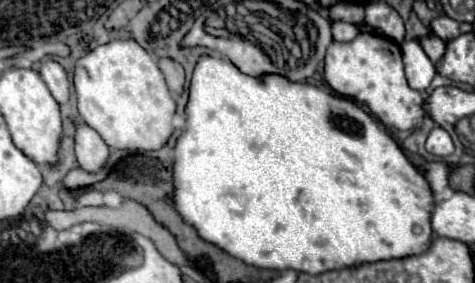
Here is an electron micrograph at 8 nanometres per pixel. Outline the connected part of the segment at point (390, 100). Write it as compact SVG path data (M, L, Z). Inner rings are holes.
M359 32L351 42L331 42L325 54L325 72L323 72L325 82L341 96L365 102L369 104L369 110L387 126L387 128L397 128L397 130L417 130L421 128L423 122L423 102L425 96L419 90L409 88L405 74L403 74L403 62L401 62L401 46L395 40L389 40L385 36L369 34L369 32Z

